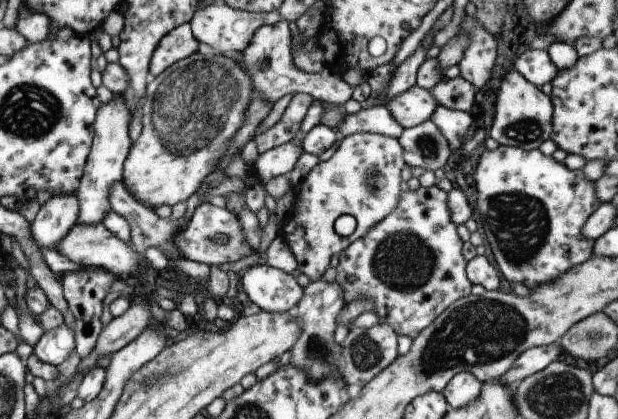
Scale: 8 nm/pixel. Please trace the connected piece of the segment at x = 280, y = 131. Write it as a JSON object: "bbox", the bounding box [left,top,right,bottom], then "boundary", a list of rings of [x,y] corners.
{"bbox":[253,92,311,155],"boundary":[[[303,92],[294,94],[274,126],[253,137],[258,155],[292,139],[299,131],[299,124],[311,105],[311,98]]]}

